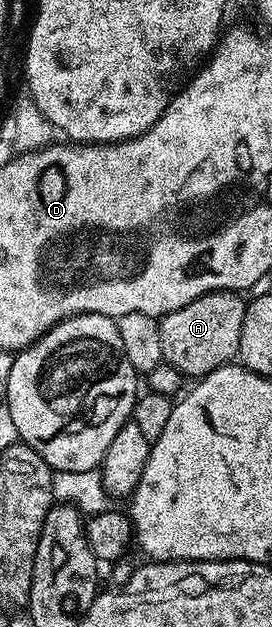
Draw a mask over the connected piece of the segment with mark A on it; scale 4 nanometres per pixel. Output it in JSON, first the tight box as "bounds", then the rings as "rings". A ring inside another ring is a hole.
{"bounds":[158,291,247,377],"rings":[[[213,291],[207,295],[196,297],[196,301],[184,305],[172,313],[161,316],[158,319],[158,324],[160,325],[160,345],[164,349],[163,360],[171,363],[177,371],[182,372],[186,377],[190,377],[190,375],[201,377],[227,366],[238,353],[240,325],[244,325],[246,304],[247,300],[237,291]]]}

